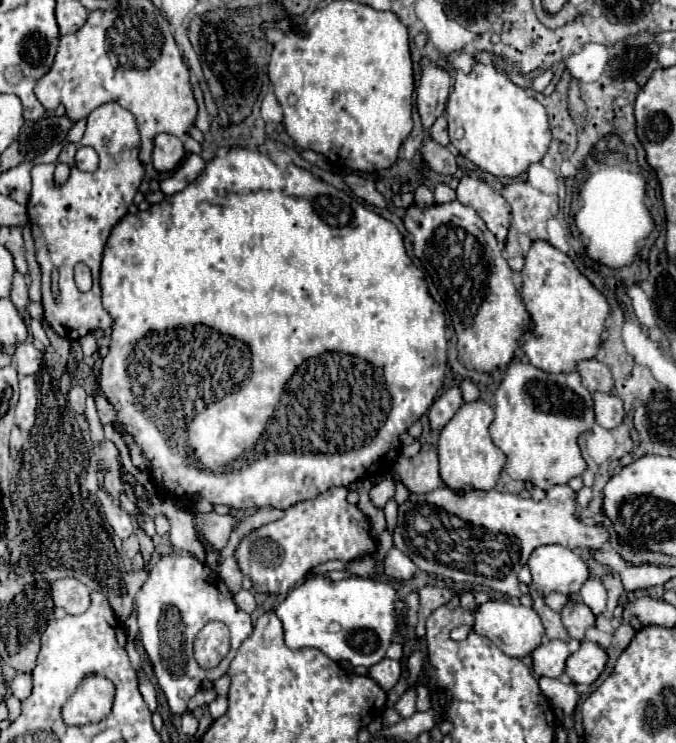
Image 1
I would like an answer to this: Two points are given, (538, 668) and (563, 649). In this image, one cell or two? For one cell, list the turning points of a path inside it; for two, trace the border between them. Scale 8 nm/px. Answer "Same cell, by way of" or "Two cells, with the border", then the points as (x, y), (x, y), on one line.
Same cell, by way of (551, 658)

